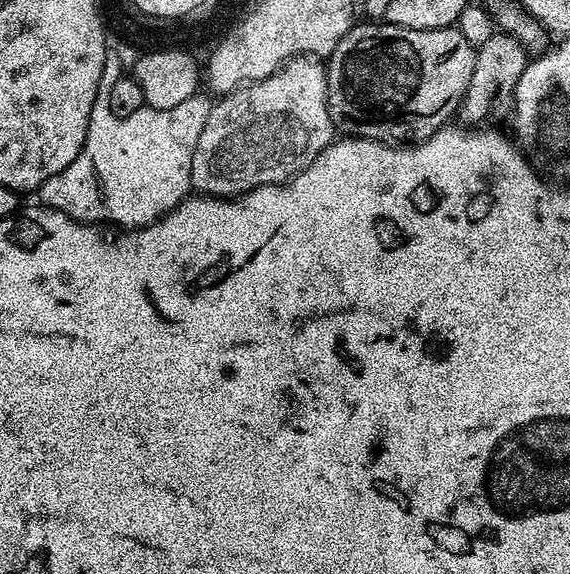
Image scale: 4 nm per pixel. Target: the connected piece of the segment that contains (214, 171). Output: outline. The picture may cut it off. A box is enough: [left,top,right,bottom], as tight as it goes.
[190,56,335,200]

